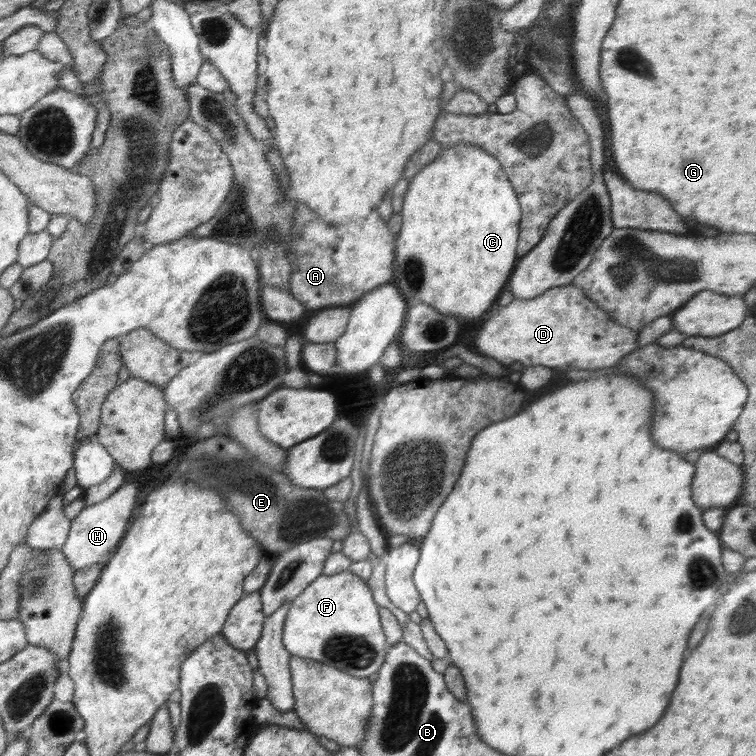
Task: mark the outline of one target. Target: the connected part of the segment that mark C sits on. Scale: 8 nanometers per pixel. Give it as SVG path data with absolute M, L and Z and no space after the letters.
M464 143L450 145L449 147L444 146L443 151L434 160L426 163L409 180L408 192L404 195L401 210L402 230L400 230L400 234L396 234L398 238L395 238L393 283L401 291L407 306L411 307L416 303L426 302L426 304L429 304L431 307L434 306L436 310L440 310L444 314L462 316L462 318L466 318L470 322L476 320L476 318L480 318L488 310L488 306L492 304L492 300L496 300L507 289L510 275L519 260L516 253L518 248L517 242L520 236L519 222L522 218L521 208L512 183L508 180L506 174L504 174L500 161L479 146L465 145Z

